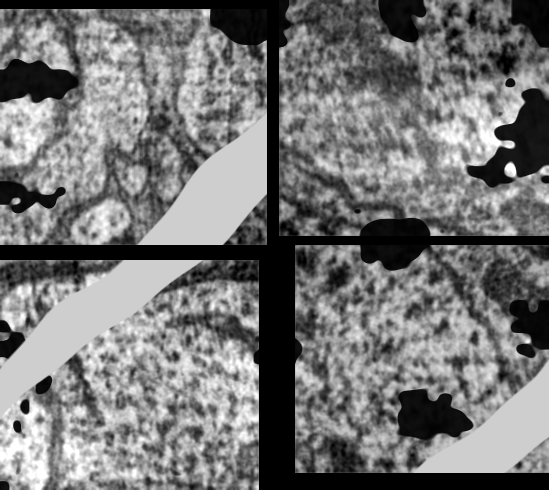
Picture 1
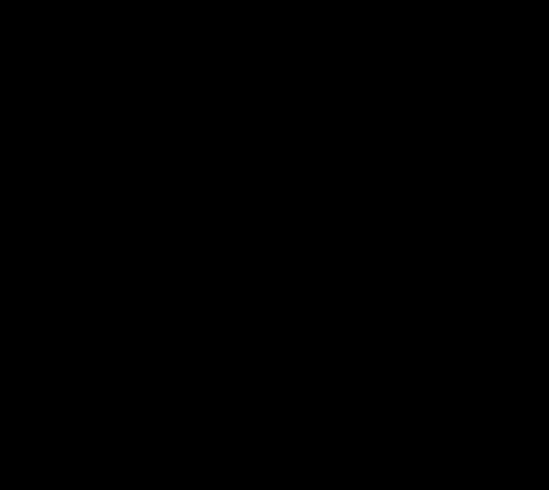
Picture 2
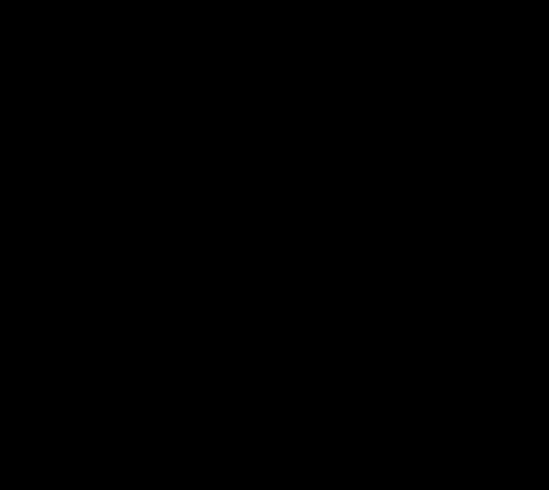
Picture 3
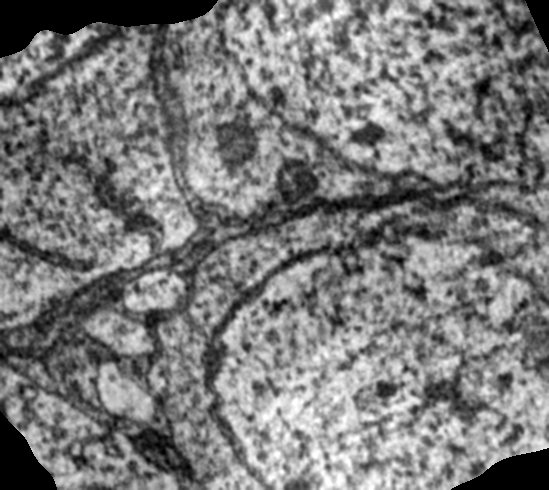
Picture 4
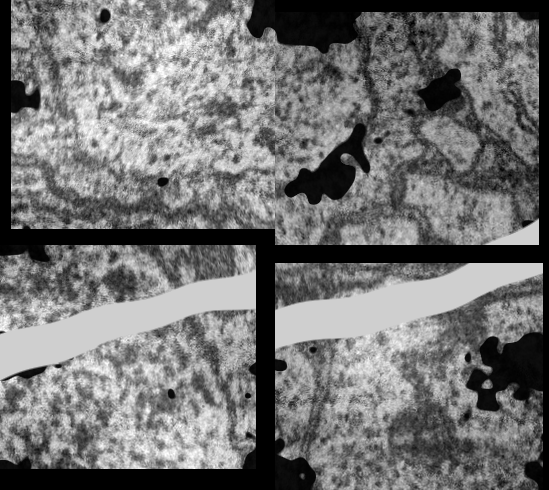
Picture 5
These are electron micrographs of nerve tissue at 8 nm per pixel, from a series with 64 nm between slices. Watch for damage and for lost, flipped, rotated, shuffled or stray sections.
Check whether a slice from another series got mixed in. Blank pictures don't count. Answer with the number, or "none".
none

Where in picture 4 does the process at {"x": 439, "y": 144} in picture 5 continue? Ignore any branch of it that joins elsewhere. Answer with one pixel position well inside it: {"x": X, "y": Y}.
{"x": 117, "y": 393}

